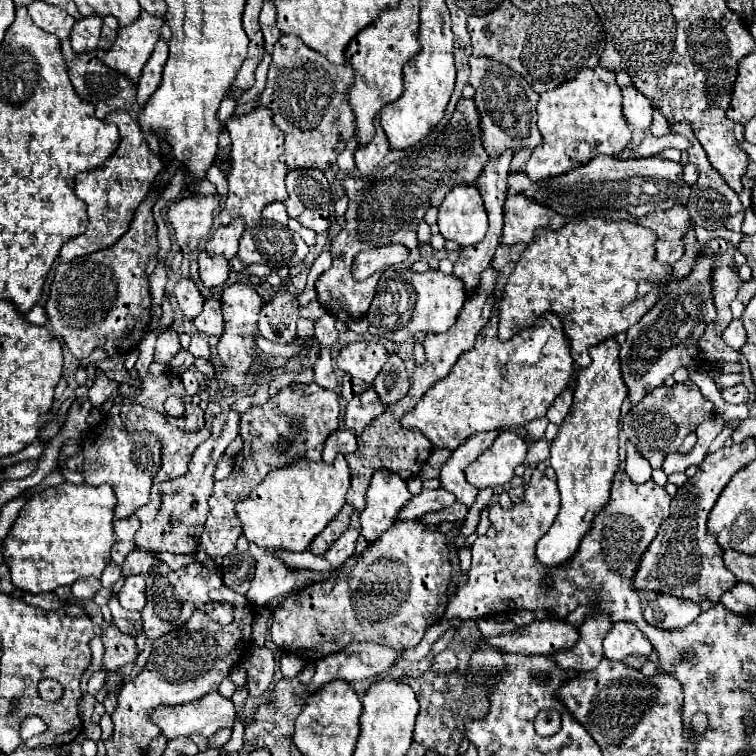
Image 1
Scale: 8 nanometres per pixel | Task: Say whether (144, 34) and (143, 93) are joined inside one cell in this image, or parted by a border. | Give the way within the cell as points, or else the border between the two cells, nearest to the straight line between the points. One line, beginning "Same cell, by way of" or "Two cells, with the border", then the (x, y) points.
Two cells, with the border (137, 85), (142, 70), (144, 69), (144, 66), (146, 65), (148, 58), (150, 58), (152, 52), (154, 51), (155, 43), (158, 42), (160, 38)

